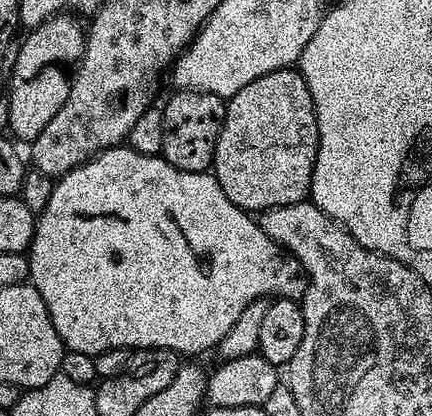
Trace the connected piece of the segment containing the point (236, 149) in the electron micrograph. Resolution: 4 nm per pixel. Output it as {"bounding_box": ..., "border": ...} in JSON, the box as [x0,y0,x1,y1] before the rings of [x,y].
{"bounding_box":[213,68,319,212],"border":[[[295,68],[269,72],[265,76],[253,80],[253,84],[245,84],[245,88],[241,88],[241,92],[237,92],[232,98],[226,99],[225,105],[227,111],[223,117],[223,127],[215,145],[215,157],[213,159],[213,173],[215,179],[221,184],[225,196],[229,196],[229,200],[233,200],[233,204],[237,204],[242,210],[248,212],[262,212],[269,208],[277,208],[285,204],[297,204],[304,201],[311,192],[311,177],[313,176],[315,157],[319,147],[319,133],[317,132],[317,116],[313,108],[313,96],[309,96],[309,88],[305,84],[303,75]]]}

